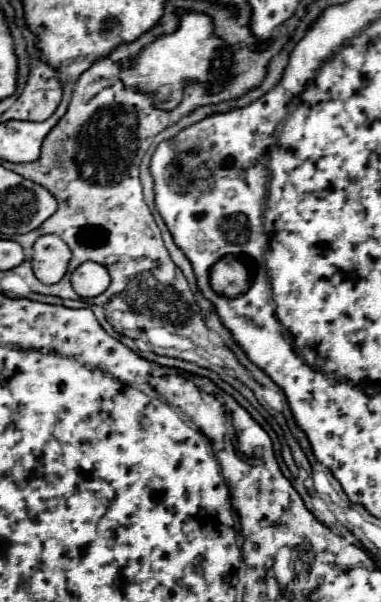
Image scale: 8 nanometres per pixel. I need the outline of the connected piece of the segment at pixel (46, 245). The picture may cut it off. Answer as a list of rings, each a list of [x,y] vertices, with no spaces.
[[[46,234],[34,242],[32,270],[42,284],[56,284],[68,270],[70,250],[62,238]]]

